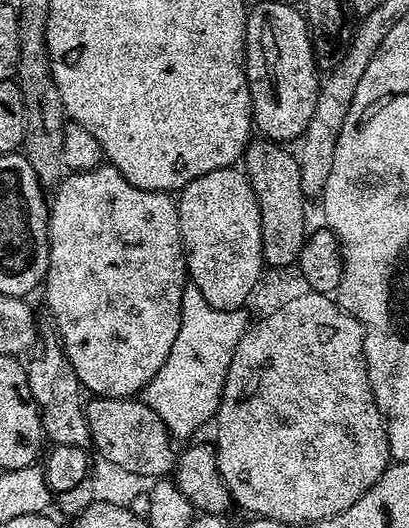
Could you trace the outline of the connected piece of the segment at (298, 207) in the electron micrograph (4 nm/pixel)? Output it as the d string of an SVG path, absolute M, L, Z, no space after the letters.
M255 137L246 145L246 153L240 162L246 179L260 208L260 244L262 260L267 267L290 268L297 263L302 246L306 242L306 205L308 199L300 184L300 168L297 157L289 154L285 145L269 138Z

